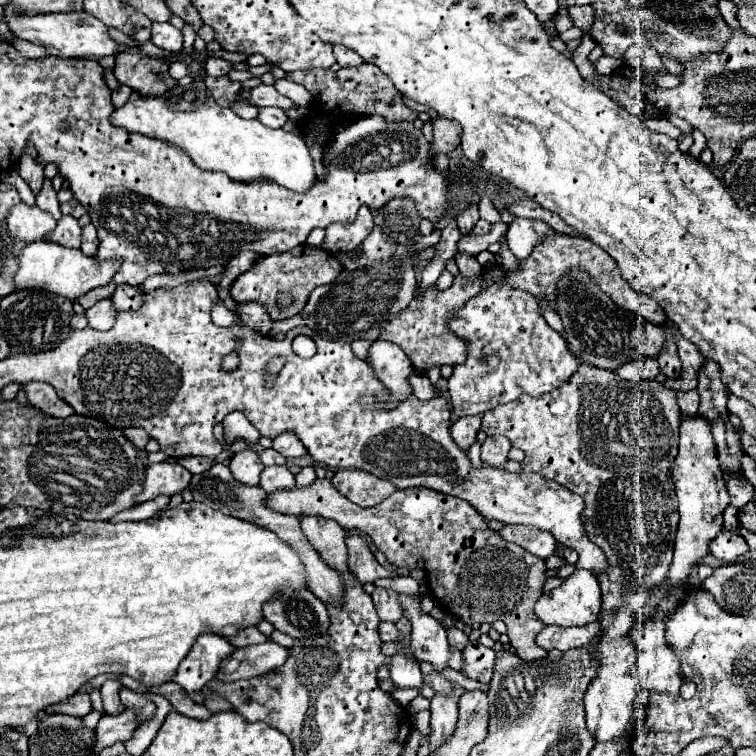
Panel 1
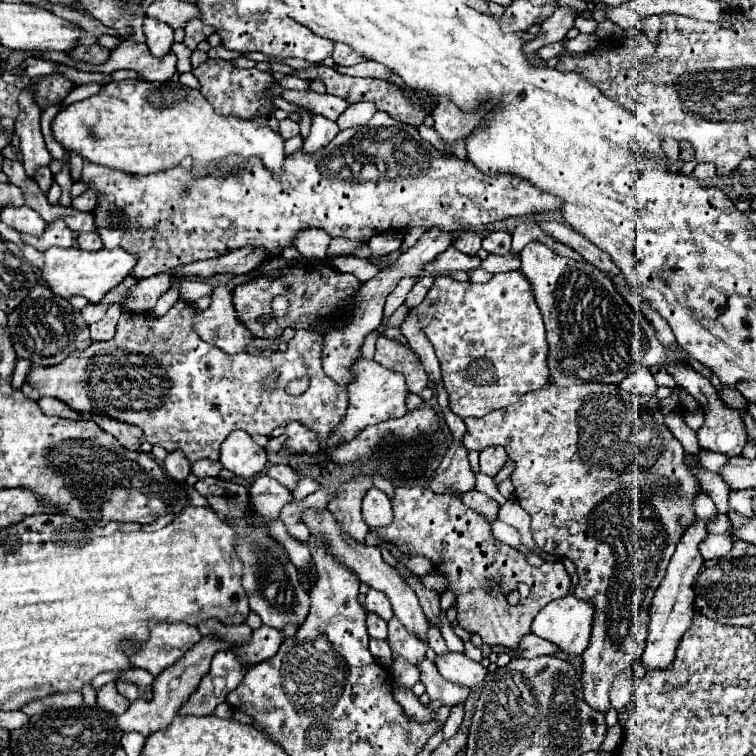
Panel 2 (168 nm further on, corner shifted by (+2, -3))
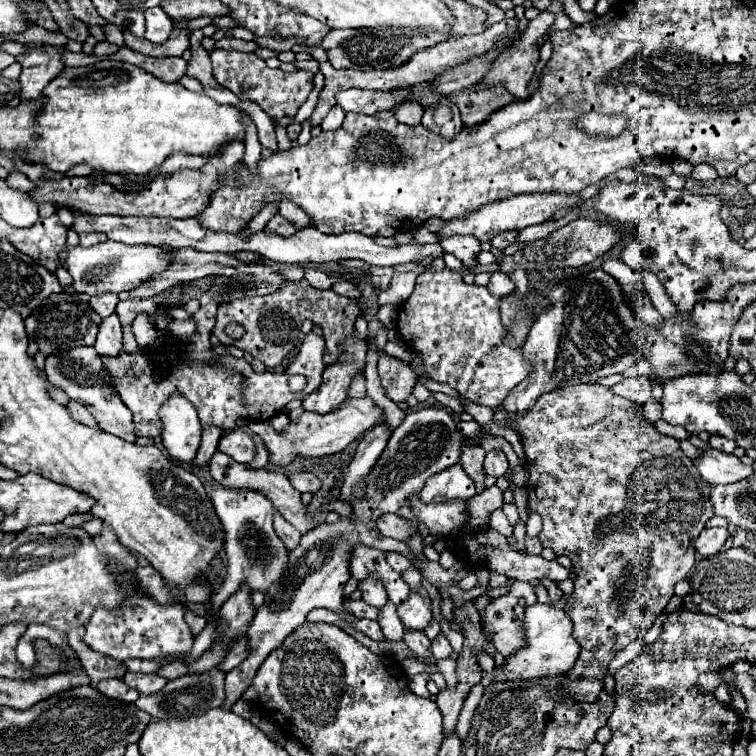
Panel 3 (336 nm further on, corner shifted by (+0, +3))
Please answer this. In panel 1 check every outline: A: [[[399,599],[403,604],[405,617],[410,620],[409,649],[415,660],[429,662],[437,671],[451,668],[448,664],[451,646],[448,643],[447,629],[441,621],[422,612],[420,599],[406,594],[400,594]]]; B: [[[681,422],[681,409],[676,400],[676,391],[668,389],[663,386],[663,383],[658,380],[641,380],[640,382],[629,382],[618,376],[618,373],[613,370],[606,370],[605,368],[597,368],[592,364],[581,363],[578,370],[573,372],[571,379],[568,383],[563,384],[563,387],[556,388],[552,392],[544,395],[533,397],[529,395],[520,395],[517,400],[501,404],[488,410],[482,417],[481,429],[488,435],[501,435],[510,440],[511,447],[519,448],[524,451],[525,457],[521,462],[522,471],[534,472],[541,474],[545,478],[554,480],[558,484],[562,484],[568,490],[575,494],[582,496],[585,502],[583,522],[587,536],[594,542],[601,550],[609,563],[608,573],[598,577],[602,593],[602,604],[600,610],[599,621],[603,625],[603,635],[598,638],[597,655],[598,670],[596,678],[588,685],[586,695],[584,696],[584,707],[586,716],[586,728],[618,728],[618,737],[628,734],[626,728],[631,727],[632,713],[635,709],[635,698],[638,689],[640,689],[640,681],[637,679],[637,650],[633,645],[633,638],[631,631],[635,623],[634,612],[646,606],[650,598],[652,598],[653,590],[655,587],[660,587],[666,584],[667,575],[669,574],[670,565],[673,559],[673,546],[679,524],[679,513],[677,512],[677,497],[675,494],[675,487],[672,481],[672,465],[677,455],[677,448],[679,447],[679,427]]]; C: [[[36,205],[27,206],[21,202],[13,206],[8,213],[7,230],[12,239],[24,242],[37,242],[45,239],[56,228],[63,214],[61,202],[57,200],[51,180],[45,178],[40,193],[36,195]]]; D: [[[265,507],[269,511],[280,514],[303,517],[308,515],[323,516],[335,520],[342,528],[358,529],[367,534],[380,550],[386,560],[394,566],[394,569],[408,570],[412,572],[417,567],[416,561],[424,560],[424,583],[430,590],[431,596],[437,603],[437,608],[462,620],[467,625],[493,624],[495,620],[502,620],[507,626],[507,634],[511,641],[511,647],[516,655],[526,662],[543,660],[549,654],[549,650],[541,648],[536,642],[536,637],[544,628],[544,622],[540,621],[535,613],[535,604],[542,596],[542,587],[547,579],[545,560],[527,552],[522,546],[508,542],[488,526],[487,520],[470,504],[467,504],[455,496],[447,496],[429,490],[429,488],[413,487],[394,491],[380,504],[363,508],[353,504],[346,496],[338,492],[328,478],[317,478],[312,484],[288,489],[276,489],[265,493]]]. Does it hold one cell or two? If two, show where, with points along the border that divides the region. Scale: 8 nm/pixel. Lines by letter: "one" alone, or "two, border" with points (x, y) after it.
A: one
B: one
C: two, border (34, 205), (46, 211), (56, 221)
D: one

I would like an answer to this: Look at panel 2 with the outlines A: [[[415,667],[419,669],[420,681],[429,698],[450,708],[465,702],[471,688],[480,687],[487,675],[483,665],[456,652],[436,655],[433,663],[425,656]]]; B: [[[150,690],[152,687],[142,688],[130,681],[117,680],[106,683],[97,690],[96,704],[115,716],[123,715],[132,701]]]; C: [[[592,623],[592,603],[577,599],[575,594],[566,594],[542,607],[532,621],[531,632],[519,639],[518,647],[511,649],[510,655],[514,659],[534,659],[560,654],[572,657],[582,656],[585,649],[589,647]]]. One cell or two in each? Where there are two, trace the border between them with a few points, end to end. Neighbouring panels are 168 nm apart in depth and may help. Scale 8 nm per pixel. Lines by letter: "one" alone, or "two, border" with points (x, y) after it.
A: two, border (435, 662), (434, 666), (440, 674), (450, 681), (470, 688)
B: two, border (115, 682), (116, 689), (130, 702)
C: two, border (531, 633), (549, 640), (560, 653)

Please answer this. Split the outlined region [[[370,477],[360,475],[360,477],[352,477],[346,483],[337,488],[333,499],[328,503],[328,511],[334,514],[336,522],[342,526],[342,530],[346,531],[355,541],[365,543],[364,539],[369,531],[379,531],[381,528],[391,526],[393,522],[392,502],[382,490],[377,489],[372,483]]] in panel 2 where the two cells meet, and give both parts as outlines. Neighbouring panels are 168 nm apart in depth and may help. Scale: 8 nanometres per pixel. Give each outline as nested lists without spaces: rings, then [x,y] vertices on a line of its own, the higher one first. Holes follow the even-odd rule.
[[[364,475],[352,477],[337,488],[327,506],[328,511],[334,514],[336,522],[342,526],[342,530],[361,543],[365,543],[366,534],[372,531],[362,515],[362,501],[374,486],[372,482],[370,477]]]
[[[372,486],[362,501],[364,522],[373,531],[391,526],[393,522],[392,502],[382,490]]]

